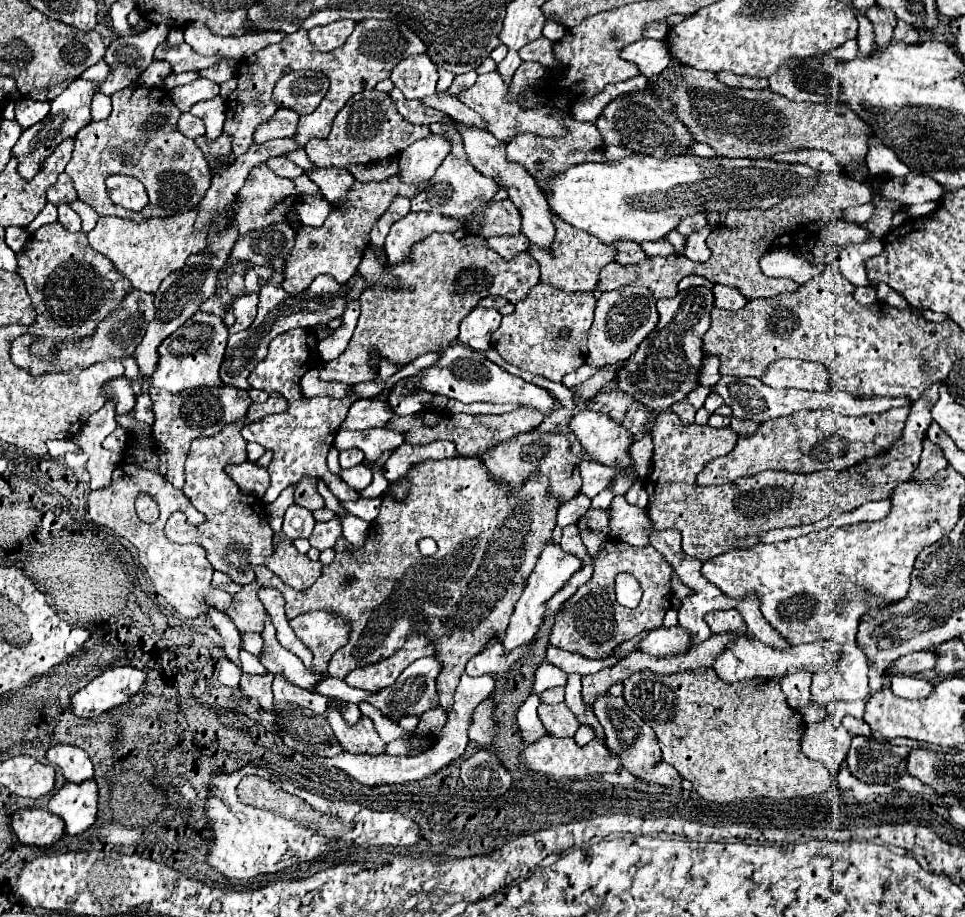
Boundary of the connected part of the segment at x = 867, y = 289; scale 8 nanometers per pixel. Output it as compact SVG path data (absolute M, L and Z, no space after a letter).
M861 286L861 288L855 288L853 298L855 298L857 302L861 302L861 304L875 304L875 302L877 302L873 286Z

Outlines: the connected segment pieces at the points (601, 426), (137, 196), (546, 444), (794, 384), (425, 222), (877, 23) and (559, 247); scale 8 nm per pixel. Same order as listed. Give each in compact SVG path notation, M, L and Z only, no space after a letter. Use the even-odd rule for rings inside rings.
M585 408L585 410L575 412L575 414L571 416L571 420L569 420L569 428L571 428L571 432L577 436L577 440L581 442L581 446L583 446L583 450L587 452L587 456L589 456L591 462L597 462L597 464L603 464L603 466L609 466L609 468L617 470L617 476L609 482L609 486L591 500L592 508L607 509L610 507L612 499L614 498L613 494L615 494L615 496L625 494L625 490L629 490L629 486L633 486L633 482L639 482L639 480L641 480L641 476L633 470L633 458L631 458L633 434L631 434L621 422L609 418L609 416L603 414L603 412L591 410L591 408Z
M109 176L107 192L117 206L123 206L131 212L139 212L149 202L145 186L133 176Z
M531 430L527 434L519 434L507 442L499 442L497 446L489 448L481 456L487 472L495 482L499 482L507 492L523 486L533 474L547 476L549 480L549 496L555 496L561 504L575 498L581 490L581 476L579 476L579 458L569 452L569 442L565 436L557 434L541 434Z
M777 360L769 366L761 378L773 388L803 388L803 390L827 390L829 372L819 362L801 360Z
M409 212L405 218L397 220L391 226L391 232L385 242L387 262L397 264L407 260L409 250L415 242L427 238L433 232L455 232L465 226L465 218L449 218L437 212Z
M873 6L867 10L867 18L873 22L873 28L875 28L875 44L879 48L887 46L893 38L893 28L897 24L897 18L891 10L887 8L881 8L881 6Z
M553 214L553 224L555 224L555 238L553 238L553 250L533 250L529 248L529 252L533 254L533 258L539 262L541 266L541 282L551 284L559 290L565 292L587 292L587 294L597 294L597 278L599 272L605 264L615 262L615 250L609 244L597 242L597 238L593 238L591 234L585 234L581 230L575 230L573 226L569 226L567 222L561 222L561 218L557 218Z

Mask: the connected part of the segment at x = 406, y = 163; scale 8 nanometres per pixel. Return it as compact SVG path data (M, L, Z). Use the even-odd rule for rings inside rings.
M431 134L429 138L417 140L411 144L405 152L399 156L399 178L405 180L405 184L419 186L425 180L429 180L443 158L449 154L449 142L443 136Z

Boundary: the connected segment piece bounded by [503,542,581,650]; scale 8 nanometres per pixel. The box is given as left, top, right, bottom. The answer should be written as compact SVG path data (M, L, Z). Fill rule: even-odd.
M549 542L549 544L545 546L545 550L541 552L541 556L539 556L539 560L537 560L535 570L533 570L531 576L529 576L527 588L523 590L519 602L515 604L515 612L513 612L513 618L511 618L511 622L509 622L509 630L507 630L505 640L503 640L505 650L513 650L513 648L517 648L517 646L521 646L521 644L527 644L527 642L531 642L531 640L535 638L535 634L537 634L537 630L539 630L539 626L541 626L541 622L543 622L545 602L547 602L547 600L565 584L565 580L569 580L569 576L571 576L573 572L577 572L579 568L581 568L581 560L575 558L575 556L571 556L571 554L567 554L567 552L563 552L561 546L557 546L557 544L553 544L553 542Z

